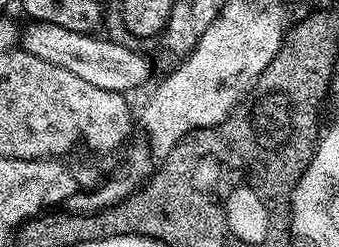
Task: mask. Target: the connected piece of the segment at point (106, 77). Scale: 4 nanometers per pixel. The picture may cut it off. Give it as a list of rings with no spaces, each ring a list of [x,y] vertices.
[[[57,22],[28,23],[30,26],[20,31],[19,46],[31,56],[39,56],[39,60],[47,60],[47,64],[55,64],[59,68],[67,68],[67,72],[75,72],[75,76],[87,80],[87,84],[95,84],[95,88],[110,90],[116,94],[128,95],[129,90],[141,86],[149,78],[149,62],[137,50],[124,46],[121,42],[112,42],[109,38],[96,38],[93,32],[80,34],[63,28]]]

